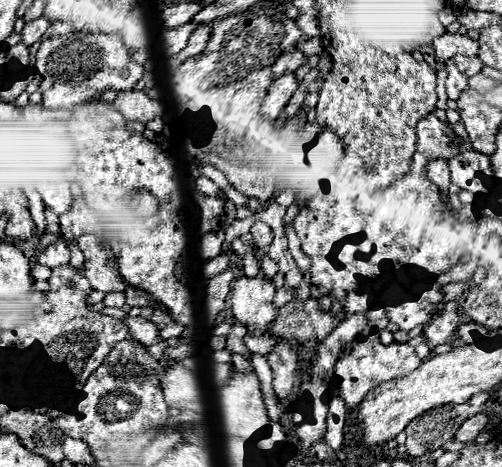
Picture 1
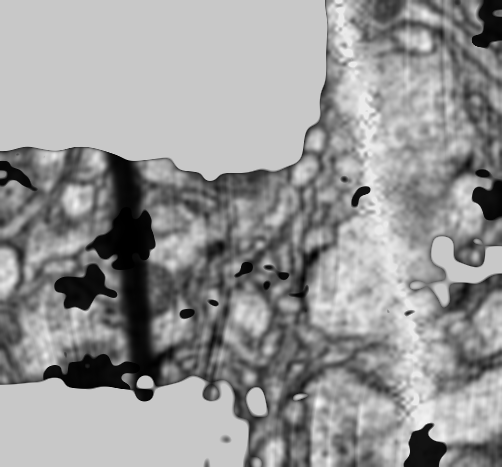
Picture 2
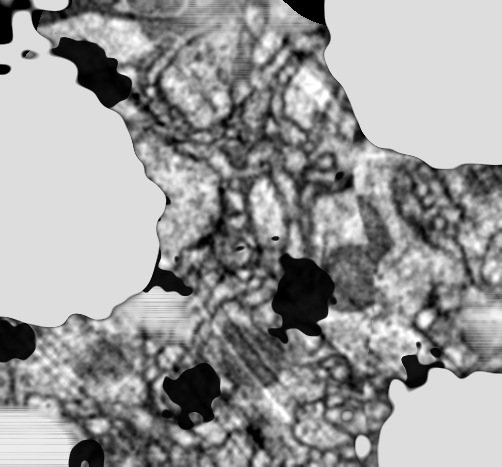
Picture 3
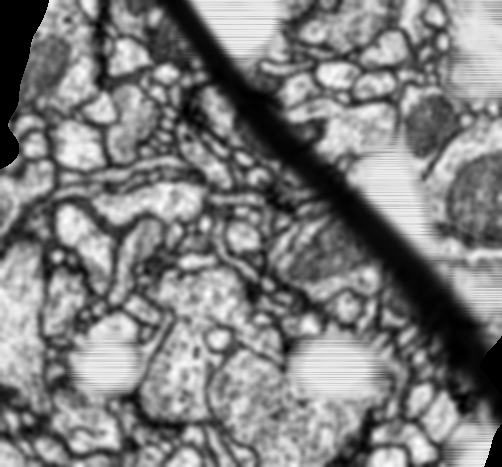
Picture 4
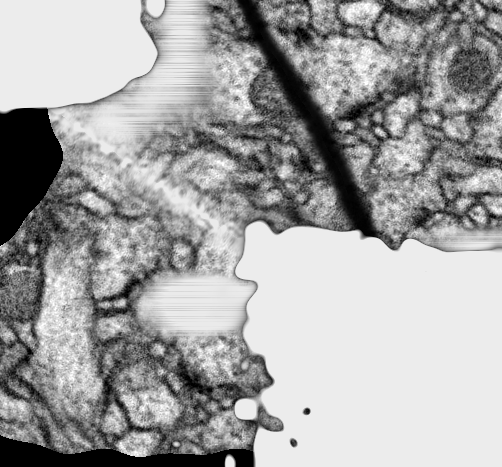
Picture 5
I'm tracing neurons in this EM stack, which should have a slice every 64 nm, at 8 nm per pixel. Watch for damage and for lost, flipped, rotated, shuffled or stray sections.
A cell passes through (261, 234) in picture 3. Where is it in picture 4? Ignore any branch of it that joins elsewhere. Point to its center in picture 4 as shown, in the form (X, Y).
(183, 201)

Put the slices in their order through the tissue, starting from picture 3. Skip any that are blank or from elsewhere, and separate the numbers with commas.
3, 2, 5, 1, 4

